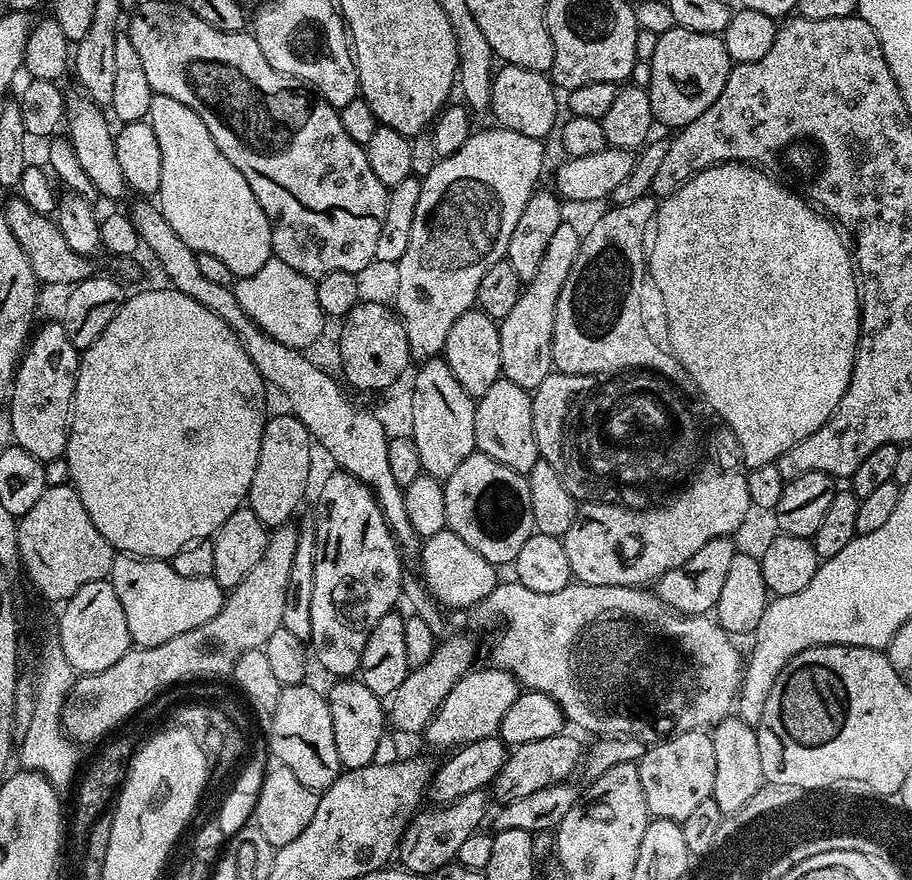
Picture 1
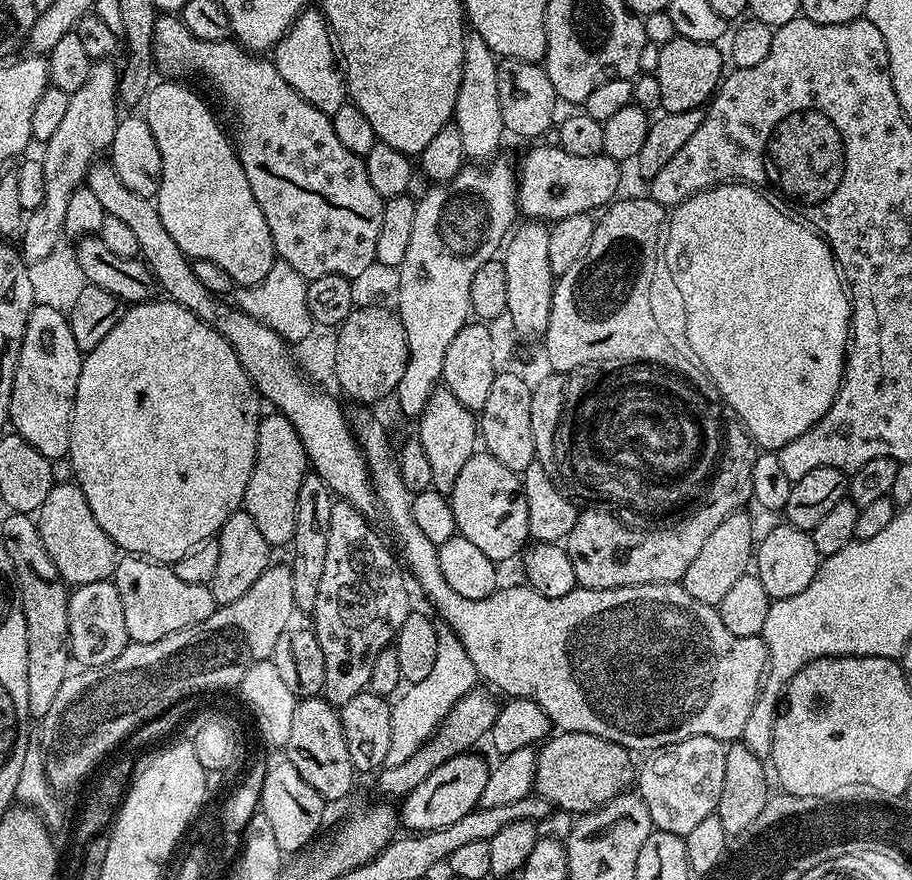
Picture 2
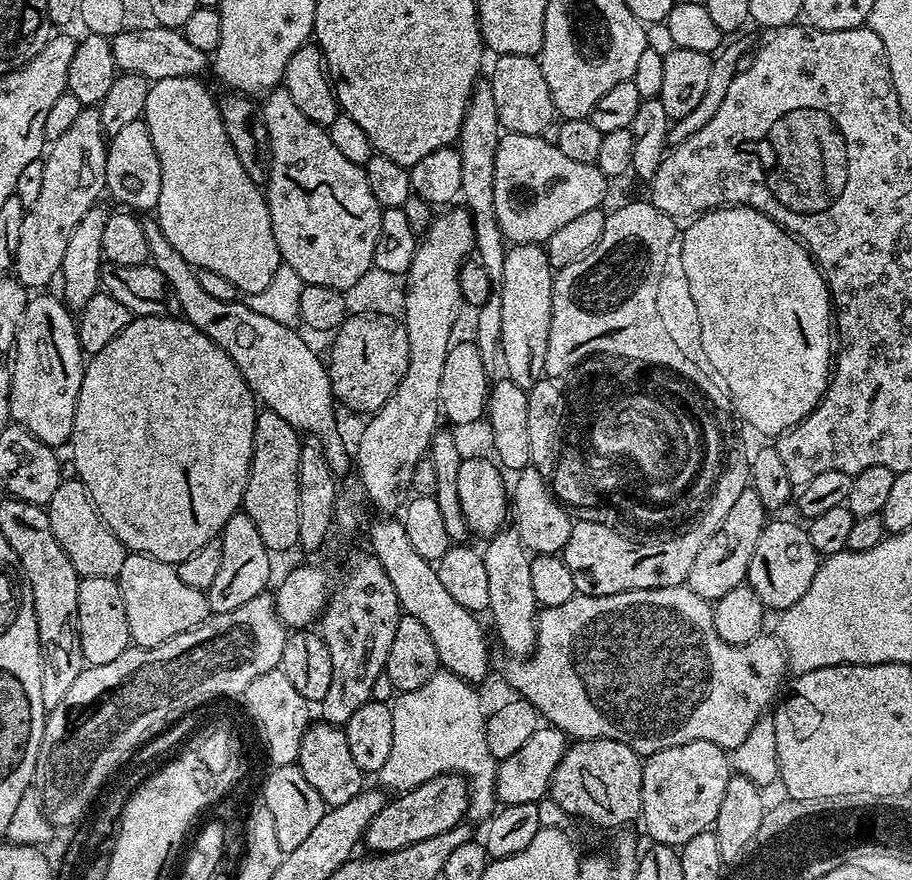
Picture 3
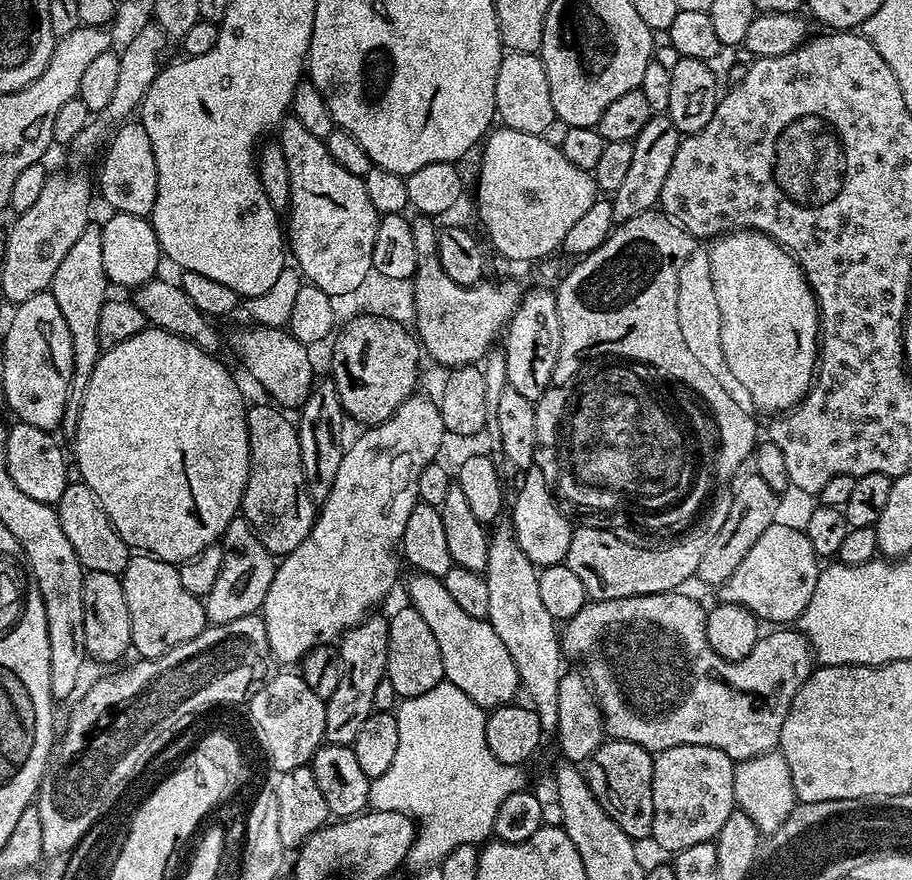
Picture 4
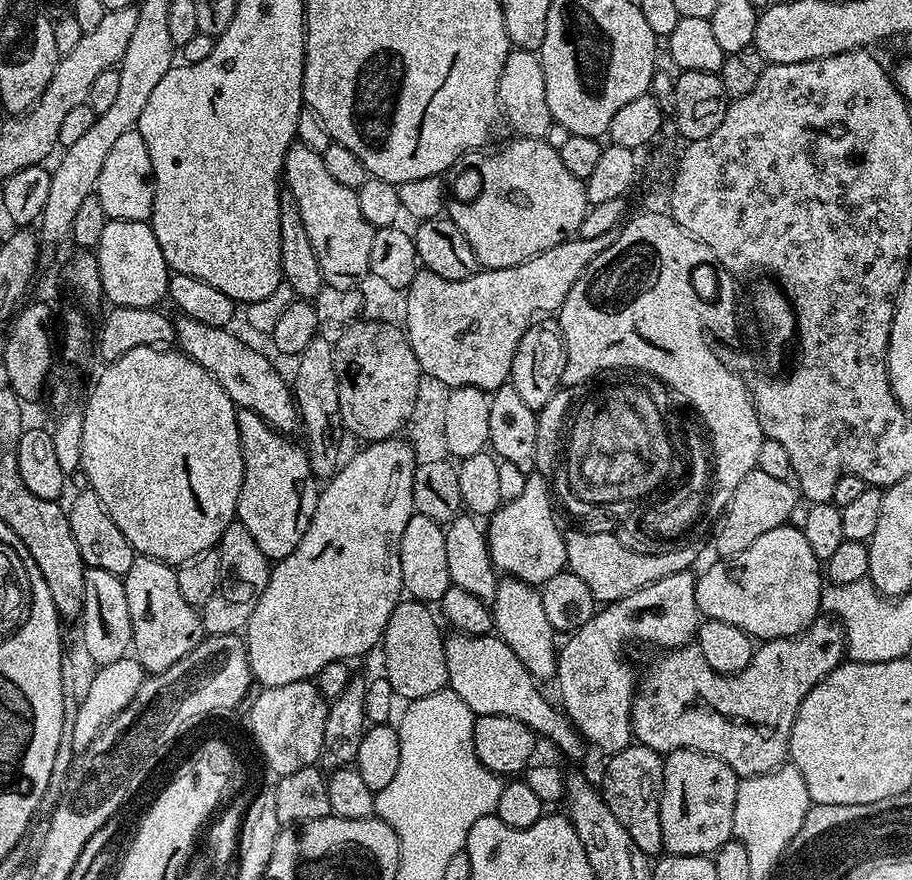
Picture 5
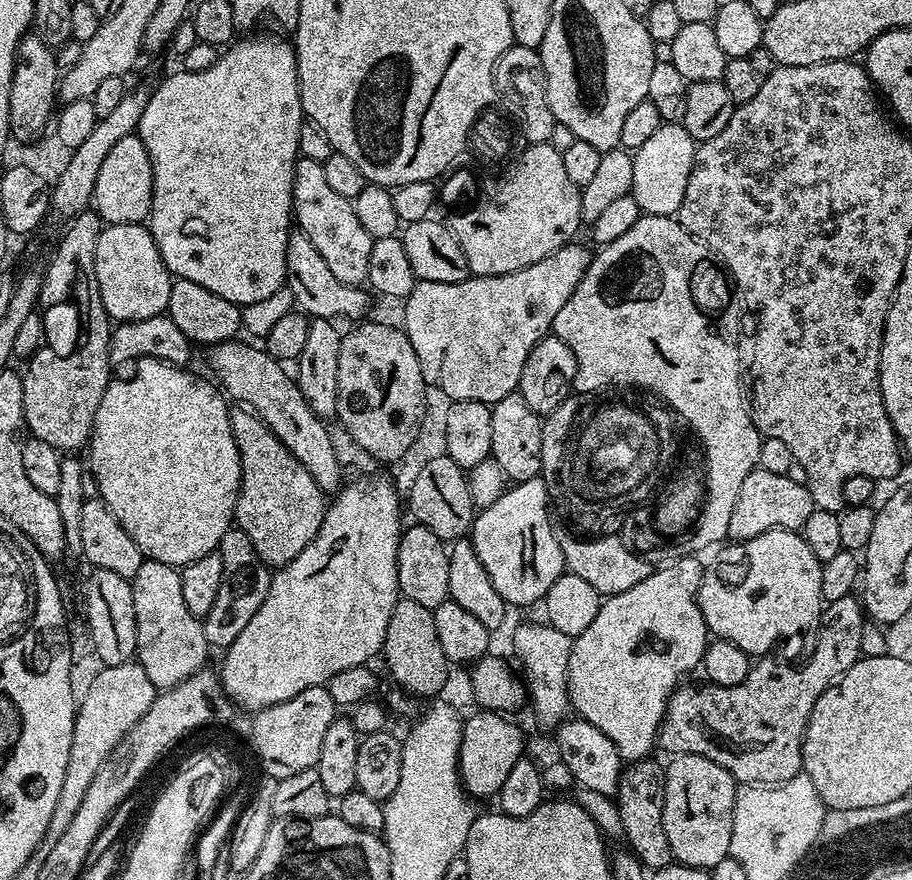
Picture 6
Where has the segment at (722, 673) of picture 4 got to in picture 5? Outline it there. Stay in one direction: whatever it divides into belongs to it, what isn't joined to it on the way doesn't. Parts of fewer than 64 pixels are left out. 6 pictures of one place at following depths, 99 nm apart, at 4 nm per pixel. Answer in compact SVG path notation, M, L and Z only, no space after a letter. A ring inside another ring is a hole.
M821 614L804 631L802 638L763 641L753 651L750 666L734 676L710 670L706 658L700 656L699 648L692 642L682 648L661 651L659 655L652 668L645 670L644 676L642 672L636 695L632 697L633 737L661 754L689 748L726 762L737 777L761 776L785 763L788 739L802 698L806 698L806 694L810 694L810 690L845 659L844 625L827 614Z

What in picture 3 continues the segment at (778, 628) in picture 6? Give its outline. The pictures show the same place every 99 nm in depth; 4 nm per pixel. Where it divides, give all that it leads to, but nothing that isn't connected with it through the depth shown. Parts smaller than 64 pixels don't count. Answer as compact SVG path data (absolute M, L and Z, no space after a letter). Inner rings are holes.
M769 519L758 538L758 546L754 546L754 558L750 558L748 567L749 588L753 588L762 598L765 609L783 610L794 606L810 590L810 582L814 582L814 574L818 557L814 546L810 546L807 527L795 524L792 520Z

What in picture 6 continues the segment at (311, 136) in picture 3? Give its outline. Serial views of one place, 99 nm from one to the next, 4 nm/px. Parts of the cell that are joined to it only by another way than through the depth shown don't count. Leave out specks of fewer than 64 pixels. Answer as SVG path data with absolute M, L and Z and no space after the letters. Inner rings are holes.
M297 159L292 183L292 211L299 231L314 242L318 254L322 254L326 267L334 273L338 282L360 286L367 281L373 238L366 234L362 222L358 222L352 201L342 198L342 194L337 194L327 184L321 161Z

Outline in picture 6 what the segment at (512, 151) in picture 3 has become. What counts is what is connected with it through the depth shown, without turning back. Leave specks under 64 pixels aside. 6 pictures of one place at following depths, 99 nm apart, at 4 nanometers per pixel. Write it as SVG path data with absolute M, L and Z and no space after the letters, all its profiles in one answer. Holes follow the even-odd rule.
M552 142L528 144L525 152L513 162L512 169L501 180L491 180L488 176L479 176L476 172L467 172L466 169L457 167L443 181L445 184L439 185L439 199L448 203L447 225L461 244L471 275L501 276L514 270L522 270L526 266L534 266L534 262L542 262L542 258L552 256L554 250L577 239L576 231L582 227L581 189L574 186L574 182L566 174L562 151L554 145Z

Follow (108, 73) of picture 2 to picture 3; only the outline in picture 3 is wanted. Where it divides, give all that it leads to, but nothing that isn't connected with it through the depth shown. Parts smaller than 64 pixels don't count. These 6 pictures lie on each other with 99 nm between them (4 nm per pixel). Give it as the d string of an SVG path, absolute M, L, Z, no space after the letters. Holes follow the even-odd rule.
M92 106L81 109L70 129L49 145L43 159L41 193L34 206L25 211L16 251L14 276L24 287L43 289L40 287L61 271L64 251L74 228L95 207L94 194L106 183L107 145L100 111Z

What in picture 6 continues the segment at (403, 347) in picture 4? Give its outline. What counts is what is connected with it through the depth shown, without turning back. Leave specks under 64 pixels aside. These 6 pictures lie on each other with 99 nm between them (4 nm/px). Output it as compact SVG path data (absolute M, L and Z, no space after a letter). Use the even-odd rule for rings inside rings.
M360 322L353 332L345 331L340 337L338 350L338 402L336 416L338 424L347 430L358 446L362 446L373 458L373 461L391 460L397 462L402 458L415 440L420 419L424 414L424 375L410 346L410 338L401 328L378 325L373 322Z

